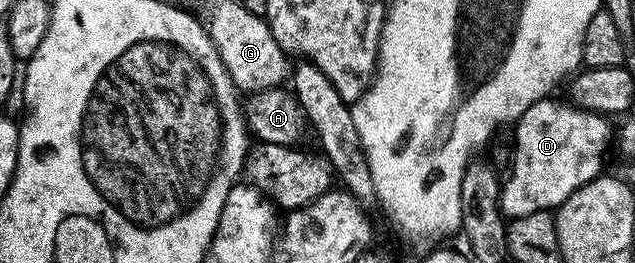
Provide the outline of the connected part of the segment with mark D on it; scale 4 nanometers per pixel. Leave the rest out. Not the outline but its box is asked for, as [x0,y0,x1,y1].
[499,99,613,219]

